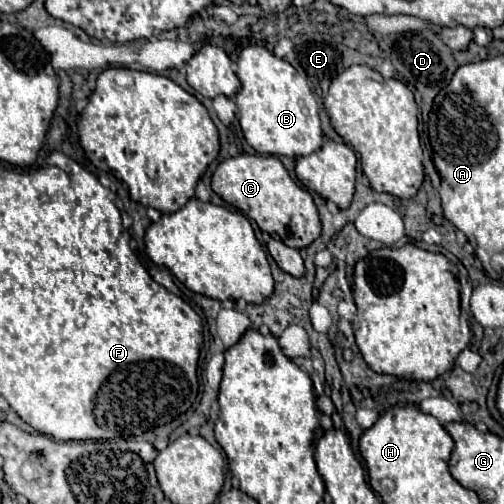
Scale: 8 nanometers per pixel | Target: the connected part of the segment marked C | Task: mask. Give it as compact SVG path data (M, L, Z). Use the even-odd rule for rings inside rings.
M239 154L227 158L213 172L211 186L217 196L253 220L263 232L295 250L307 248L321 236L321 222L311 194L289 176L277 156Z

